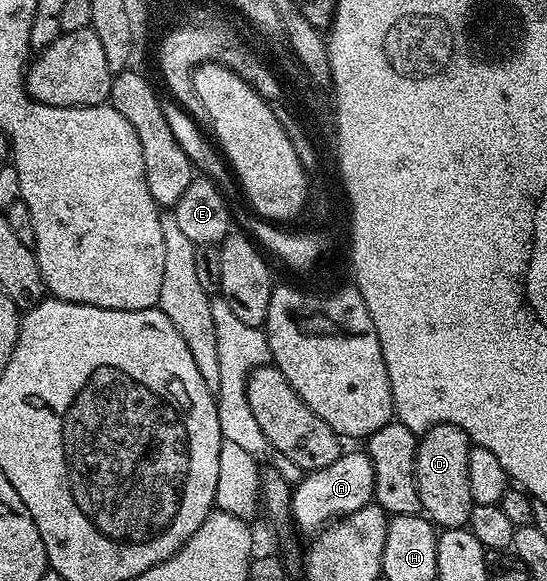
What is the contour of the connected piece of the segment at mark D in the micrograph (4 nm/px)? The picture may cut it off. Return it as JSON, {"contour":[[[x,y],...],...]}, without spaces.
{"contour":[[[438,425],[419,437],[419,446],[415,452],[417,495],[427,520],[440,530],[464,528],[470,519],[471,509],[476,505],[473,495],[469,495],[469,451],[472,444],[467,433],[456,425]]]}

